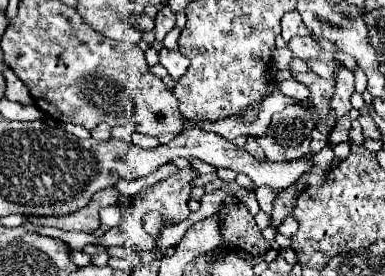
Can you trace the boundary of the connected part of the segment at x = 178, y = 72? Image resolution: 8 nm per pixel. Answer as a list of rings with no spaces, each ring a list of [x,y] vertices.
[[[161,49],[159,51],[159,63],[169,71],[169,75],[177,81],[185,75],[187,67],[189,67],[189,59],[185,59],[179,51],[171,51],[171,49]]]

